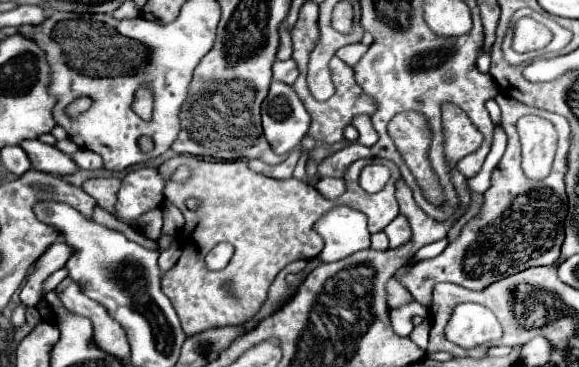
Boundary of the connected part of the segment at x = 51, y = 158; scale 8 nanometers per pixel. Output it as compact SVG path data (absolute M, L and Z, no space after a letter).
M23 140L19 146L27 152L31 166L35 170L51 172L51 174L59 174L59 176L65 176L65 174L71 174L71 172L77 170L71 156L63 154L55 146L43 144L39 140Z

